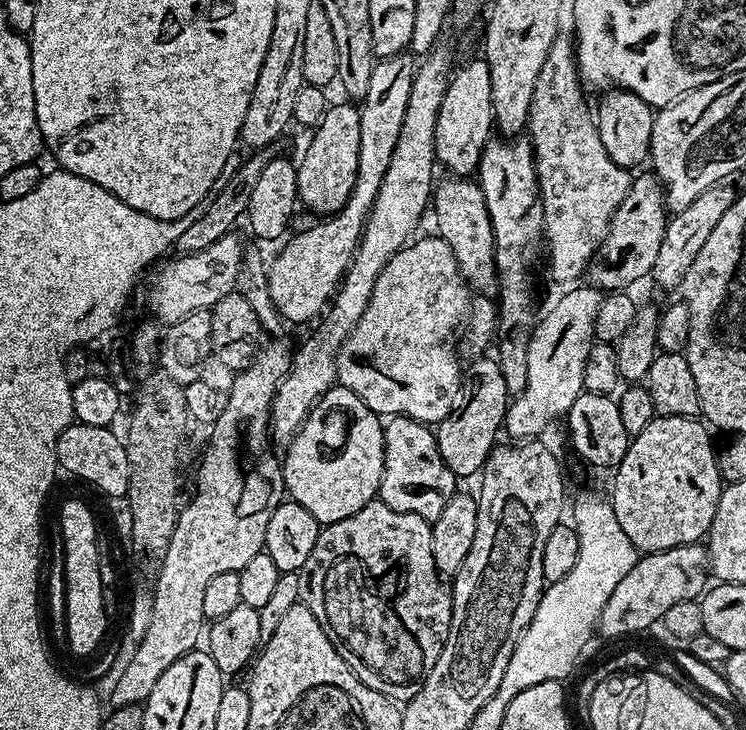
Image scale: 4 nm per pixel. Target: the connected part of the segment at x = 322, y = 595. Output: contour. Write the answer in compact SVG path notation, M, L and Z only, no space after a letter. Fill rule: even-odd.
M377 498L362 506L358 514L323 525L310 558L306 558L299 571L300 600L318 618L334 650L338 650L346 666L367 688L378 690L393 702L407 702L418 694L422 682L434 670L450 630L452 589L434 566L431 537L429 521L418 514L390 510Z

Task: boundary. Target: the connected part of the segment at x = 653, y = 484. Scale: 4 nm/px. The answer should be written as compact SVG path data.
M655 415L641 433L631 437L622 462L614 469L616 477L612 480L610 503L614 518L618 518L618 526L622 526L637 553L661 552L674 546L698 544L707 537L722 491L720 471L716 465L717 449L714 444L712 448L711 434L699 419L691 416Z

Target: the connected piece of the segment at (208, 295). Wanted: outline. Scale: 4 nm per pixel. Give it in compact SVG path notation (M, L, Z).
M229 234L206 249L176 254L173 260L165 259L155 269L156 277L152 280L152 304L156 307L157 314L165 320L165 325L174 325L203 308L210 310L222 298L230 295L237 287L244 250L245 245L240 244L236 234Z

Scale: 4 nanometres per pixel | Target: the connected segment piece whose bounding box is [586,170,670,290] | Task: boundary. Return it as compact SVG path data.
M644 170L641 176L637 175L632 182L632 189L622 198L622 206L612 215L612 227L607 238L600 243L600 248L596 251L596 257L588 265L586 273L587 279L595 287L601 290L628 290L631 284L639 282L643 276L647 277L651 273L654 261L658 258L658 250L662 246L662 234L668 225L669 210L664 203L664 187L660 184L660 179L651 170Z

